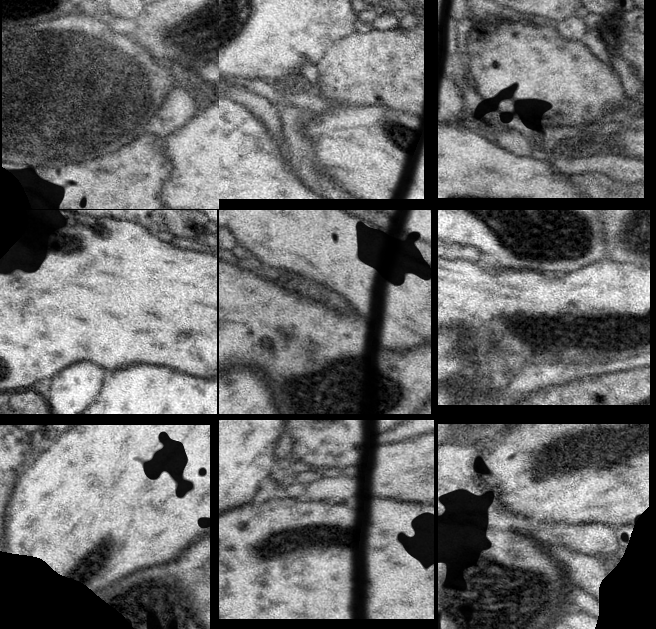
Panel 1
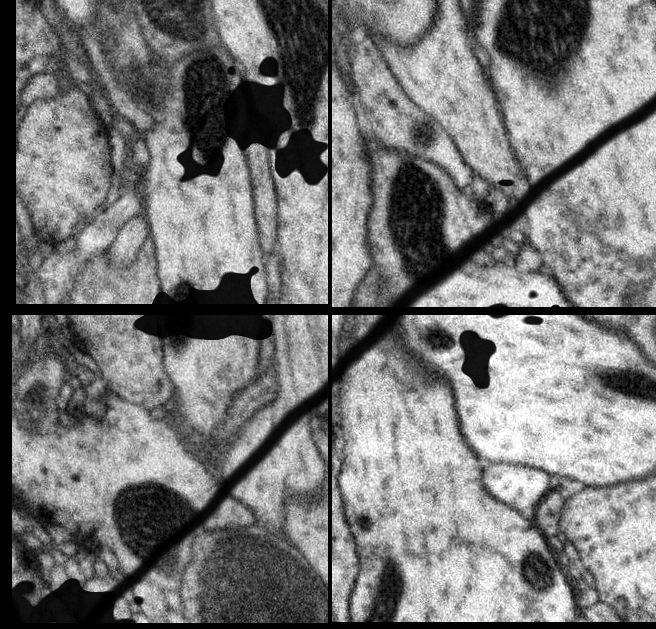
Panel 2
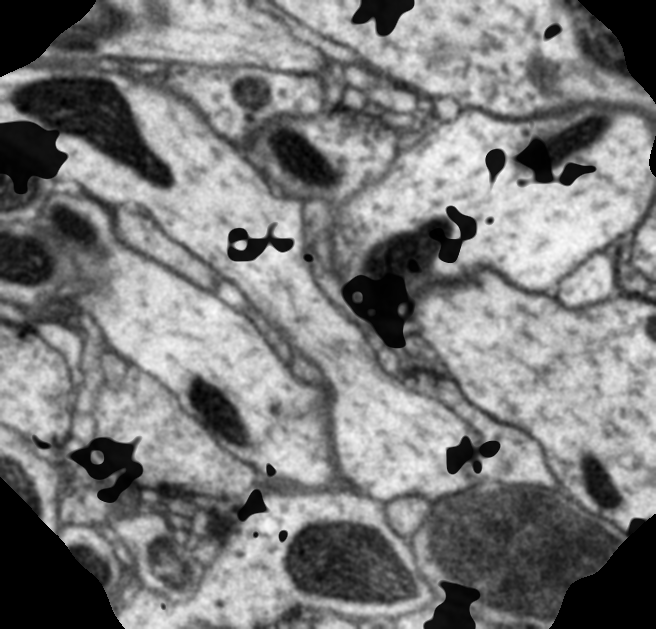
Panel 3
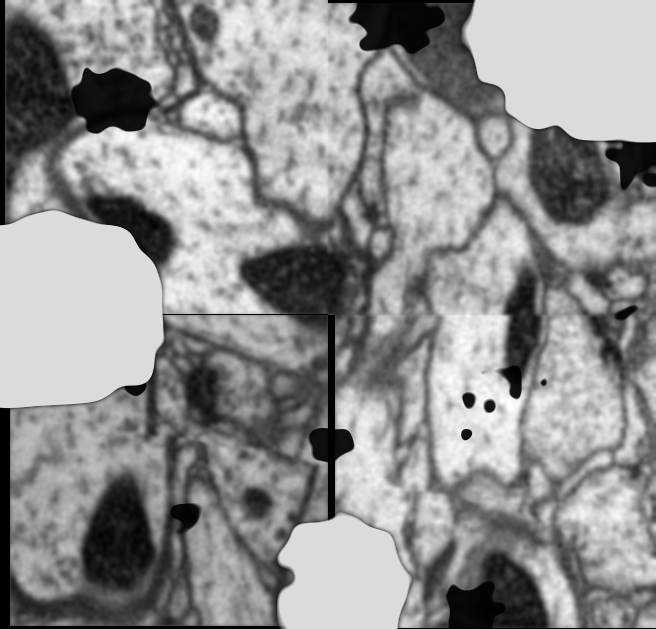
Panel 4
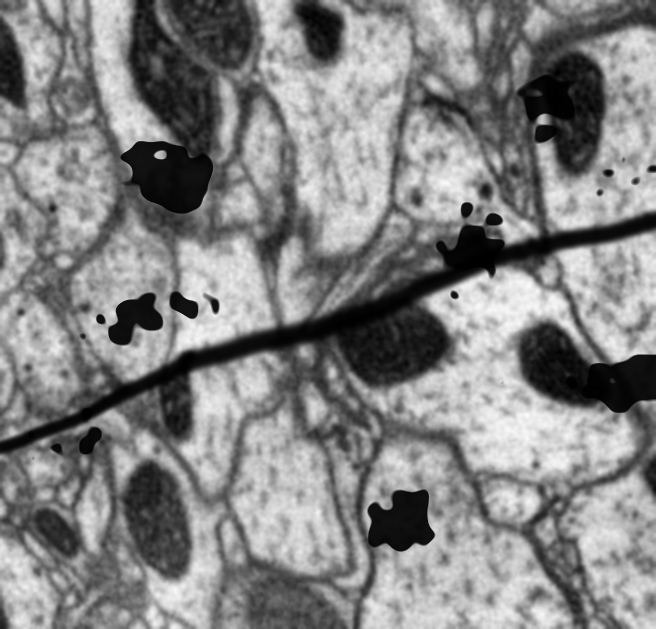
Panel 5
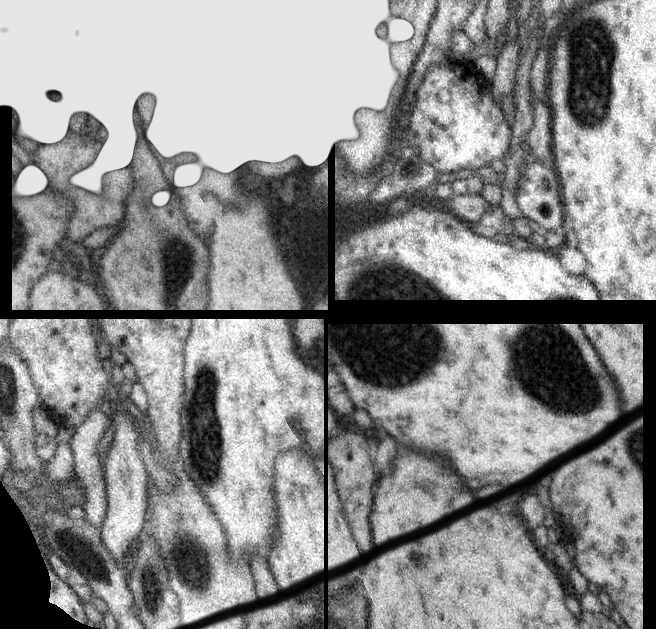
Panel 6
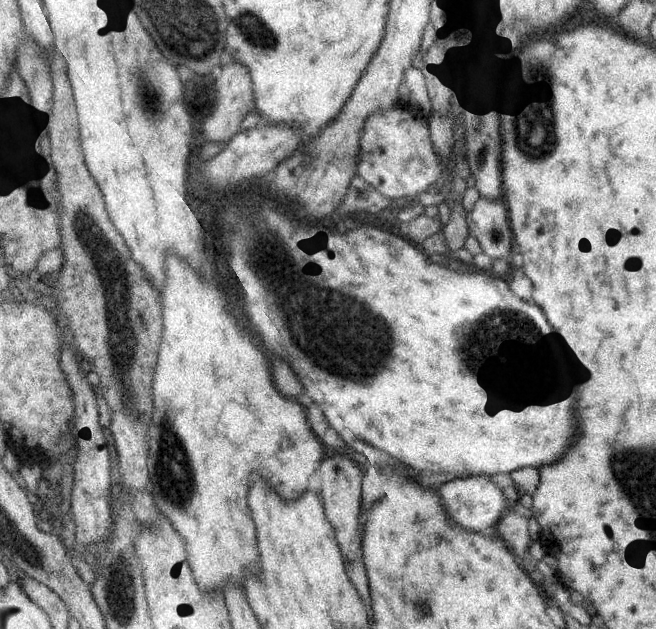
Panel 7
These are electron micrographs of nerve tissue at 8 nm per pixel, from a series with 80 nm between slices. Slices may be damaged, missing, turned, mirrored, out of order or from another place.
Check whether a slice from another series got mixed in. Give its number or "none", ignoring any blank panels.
none

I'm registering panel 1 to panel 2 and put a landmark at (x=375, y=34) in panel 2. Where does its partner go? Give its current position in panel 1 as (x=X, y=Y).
(x=527, y=438)

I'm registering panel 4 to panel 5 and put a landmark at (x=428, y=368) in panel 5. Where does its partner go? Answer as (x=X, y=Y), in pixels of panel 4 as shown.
(x=278, y=253)

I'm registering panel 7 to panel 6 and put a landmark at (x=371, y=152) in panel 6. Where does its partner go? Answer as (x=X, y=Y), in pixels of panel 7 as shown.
(x=317, y=181)

